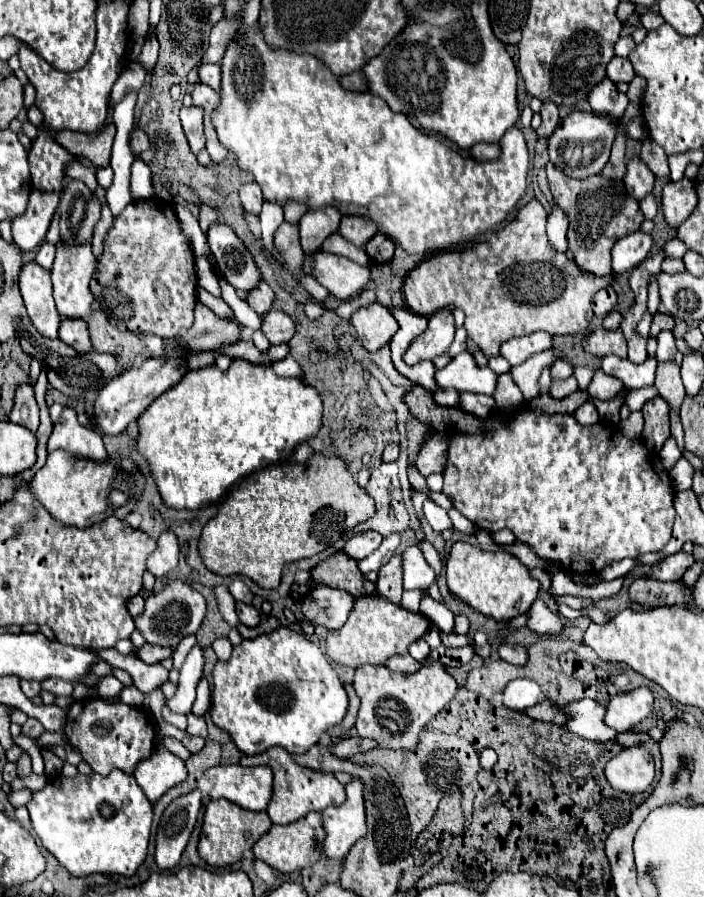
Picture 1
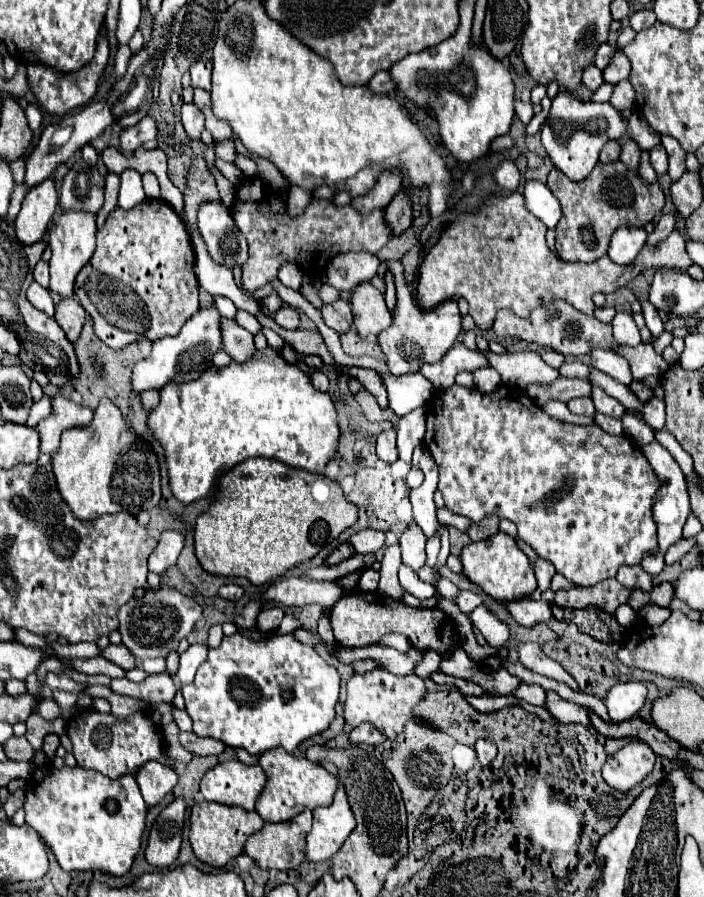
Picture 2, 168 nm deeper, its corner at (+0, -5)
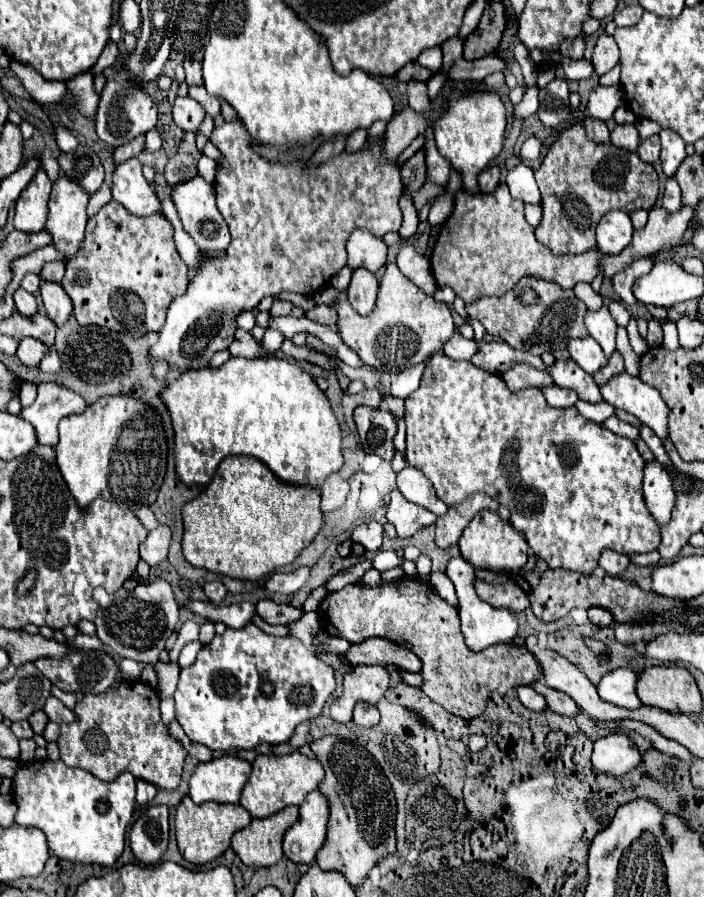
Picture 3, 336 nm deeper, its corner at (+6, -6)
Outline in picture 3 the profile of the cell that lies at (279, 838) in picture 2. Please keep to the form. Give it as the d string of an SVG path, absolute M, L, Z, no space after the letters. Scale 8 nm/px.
M286 807L272 817L252 819L252 823L234 833L232 849L248 867L272 867L282 857L282 839L284 833L300 819L298 807Z

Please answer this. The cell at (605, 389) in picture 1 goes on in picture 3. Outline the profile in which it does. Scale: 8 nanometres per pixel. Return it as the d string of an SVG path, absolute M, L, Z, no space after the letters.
M528 365L512 367L512 371L506 371L504 381L506 381L508 389L514 393L528 389L528 387L542 389L542 387L550 387L554 383L550 375L546 375L544 371L536 371L534 367L528 367Z

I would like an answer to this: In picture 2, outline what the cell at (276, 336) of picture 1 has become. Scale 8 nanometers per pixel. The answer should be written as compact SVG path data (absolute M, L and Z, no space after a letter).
M284 304L284 306L274 314L274 320L276 320L282 328L290 328L290 330L296 330L296 328L298 328L298 322L300 322L296 308L292 308L292 306L288 306L288 304Z

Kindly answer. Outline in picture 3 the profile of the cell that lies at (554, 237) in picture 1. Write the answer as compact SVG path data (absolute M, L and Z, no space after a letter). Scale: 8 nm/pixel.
M520 163L506 175L506 185L510 187L510 195L518 201L530 203L530 205L542 205L542 197L538 191L538 185L534 181L534 171Z

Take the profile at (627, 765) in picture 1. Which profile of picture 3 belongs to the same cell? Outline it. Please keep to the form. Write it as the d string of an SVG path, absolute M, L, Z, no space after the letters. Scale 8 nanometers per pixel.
M612 733L594 743L592 765L604 775L622 777L642 761L638 747L628 735Z

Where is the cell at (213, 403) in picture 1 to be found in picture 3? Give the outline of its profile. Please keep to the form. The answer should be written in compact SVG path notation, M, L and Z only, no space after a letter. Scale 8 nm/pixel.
M268 329L260 343L268 351L268 355L256 359L230 357L230 361L226 361L220 369L204 367L196 371L186 371L160 393L160 399L170 413L174 429L176 475L186 487L208 485L220 461L228 455L256 457L266 463L270 471L276 473L280 479L296 485L310 485L316 489L322 487L328 475L336 473L342 467L342 433L330 401L318 389L314 379L296 363L274 357L272 351L278 351L282 341L282 333Z

